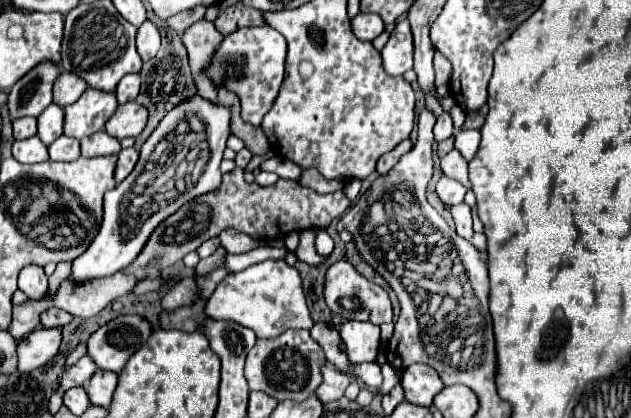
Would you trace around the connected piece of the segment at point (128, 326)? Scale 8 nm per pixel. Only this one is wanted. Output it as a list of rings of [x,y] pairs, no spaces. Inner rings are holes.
[[[121,314],[91,334],[89,356],[101,370],[121,372],[129,356],[151,336],[151,324],[137,314]]]

